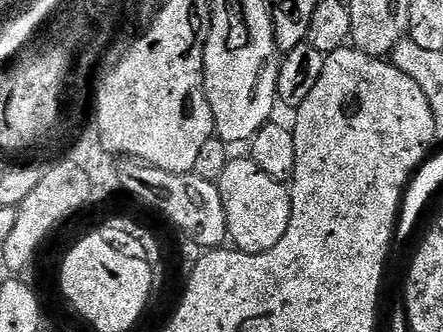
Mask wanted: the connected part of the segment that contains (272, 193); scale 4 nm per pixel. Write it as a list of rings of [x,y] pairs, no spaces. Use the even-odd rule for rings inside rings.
[[[244,156],[232,159],[223,168],[216,185],[226,213],[226,233],[241,253],[269,254],[285,243],[292,230],[290,217],[296,206],[283,183],[264,172],[250,156]]]

